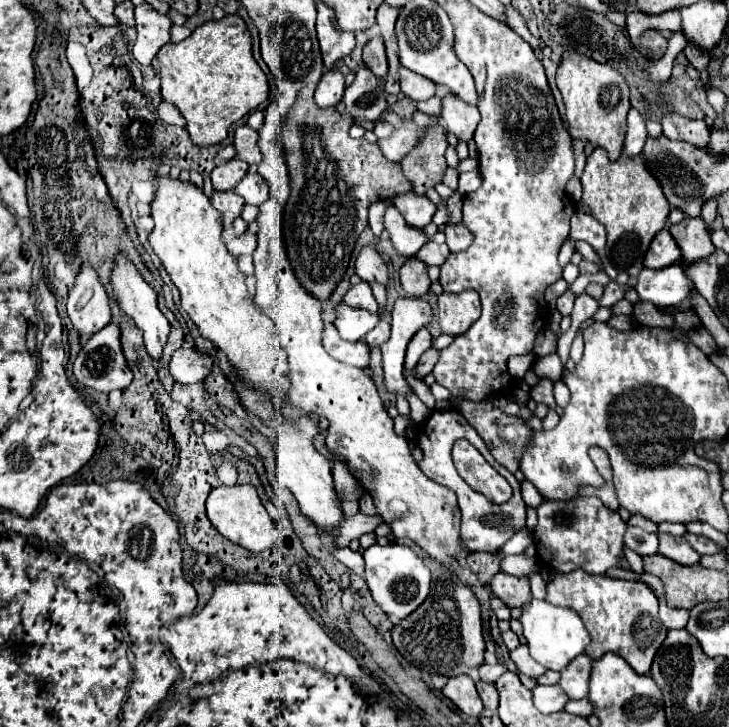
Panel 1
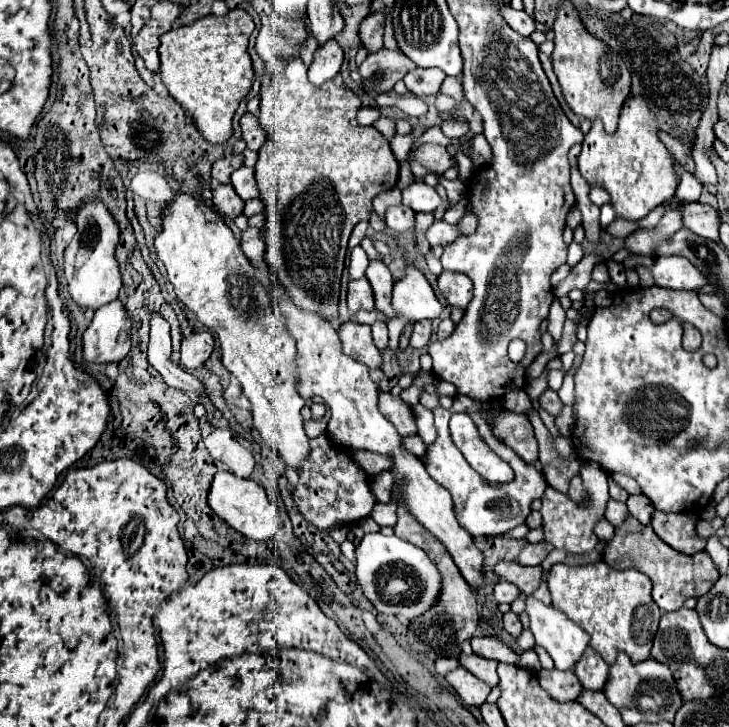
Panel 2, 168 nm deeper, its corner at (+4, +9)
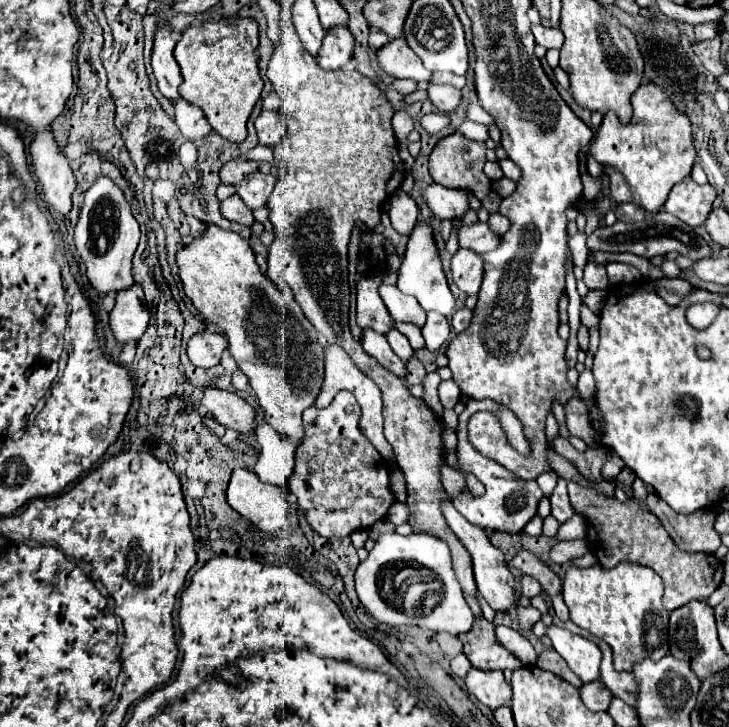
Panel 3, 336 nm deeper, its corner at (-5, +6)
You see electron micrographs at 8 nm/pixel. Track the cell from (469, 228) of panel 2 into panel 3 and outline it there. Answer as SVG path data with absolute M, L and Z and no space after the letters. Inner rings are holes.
M490 214L488 224L490 224L490 228L492 228L494 232L498 232L500 236L506 234L508 228L510 228L510 220L508 220L506 216L502 216L502 214Z

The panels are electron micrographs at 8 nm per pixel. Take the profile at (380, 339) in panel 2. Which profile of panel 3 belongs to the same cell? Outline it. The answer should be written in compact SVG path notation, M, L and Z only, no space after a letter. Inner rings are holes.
M390 330L388 334L388 342L390 342L390 346L392 346L392 350L404 360L404 362L408 362L412 356L414 356L414 350L412 350L412 346L410 346L410 342L406 340L406 336L400 332L400 330Z

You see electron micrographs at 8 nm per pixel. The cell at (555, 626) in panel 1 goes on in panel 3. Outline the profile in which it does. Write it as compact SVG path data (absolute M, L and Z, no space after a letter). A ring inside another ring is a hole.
M550 626L548 636L552 640L554 650L568 662L572 672L582 682L594 682L600 678L602 652L592 640L576 636L560 626Z

